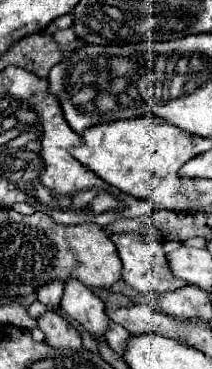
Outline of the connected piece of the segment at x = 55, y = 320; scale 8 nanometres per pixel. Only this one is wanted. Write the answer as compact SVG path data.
M45 312L39 318L39 328L45 332L45 342L53 348L81 348L81 334L55 312Z

